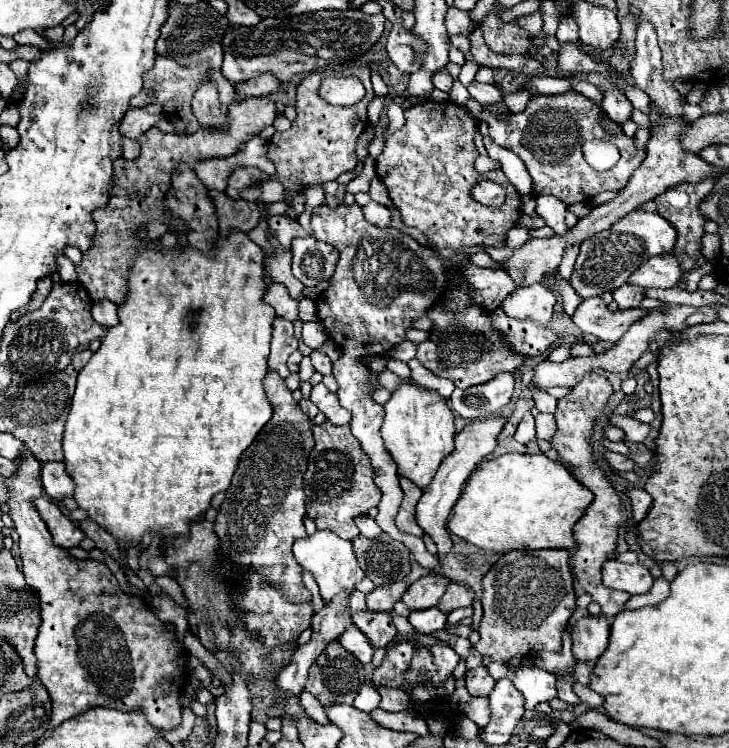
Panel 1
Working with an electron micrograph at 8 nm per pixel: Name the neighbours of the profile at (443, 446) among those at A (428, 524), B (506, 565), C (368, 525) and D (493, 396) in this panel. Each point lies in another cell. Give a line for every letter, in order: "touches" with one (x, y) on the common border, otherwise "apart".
A: touches (441, 461)
B: apart
C: apart
D: touches (450, 407)

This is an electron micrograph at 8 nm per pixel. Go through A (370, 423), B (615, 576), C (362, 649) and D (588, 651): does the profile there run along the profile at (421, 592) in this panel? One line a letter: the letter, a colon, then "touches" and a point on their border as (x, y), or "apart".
A: touches (436, 573)
B: apart
C: apart
D: apart

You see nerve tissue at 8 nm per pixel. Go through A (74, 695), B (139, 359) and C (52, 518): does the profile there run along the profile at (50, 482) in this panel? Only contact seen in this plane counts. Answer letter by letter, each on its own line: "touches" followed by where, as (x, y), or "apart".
A: touches (40, 476)
B: touches (70, 477)
C: touches (51, 499)

